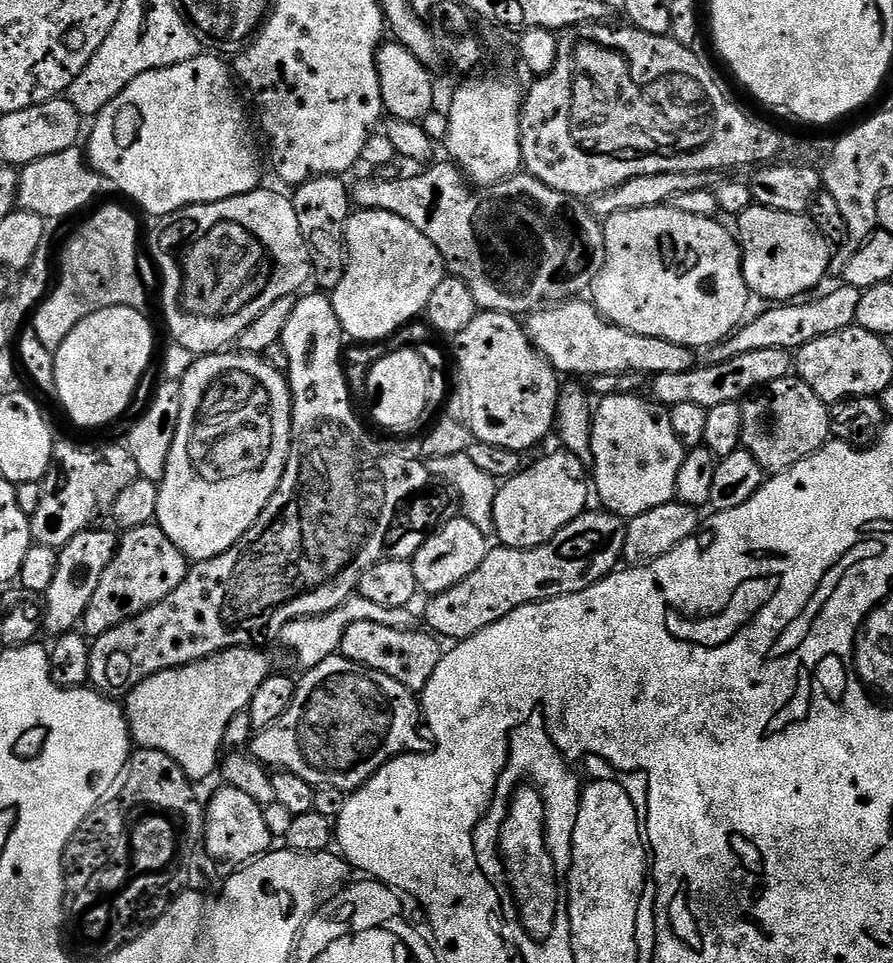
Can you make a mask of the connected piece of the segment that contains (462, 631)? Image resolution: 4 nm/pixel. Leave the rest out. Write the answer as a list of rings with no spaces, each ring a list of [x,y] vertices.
[[[585,510],[574,522],[558,530],[550,542],[537,548],[489,547],[482,566],[470,578],[462,578],[458,586],[450,586],[450,590],[427,601],[424,616],[422,612],[422,620],[429,624],[425,625],[445,641],[469,640],[522,606],[581,592],[612,575],[624,554],[628,525],[623,516],[607,510],[592,511]]]

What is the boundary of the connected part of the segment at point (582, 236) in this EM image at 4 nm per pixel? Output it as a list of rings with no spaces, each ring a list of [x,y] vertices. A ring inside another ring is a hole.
[[[451,162],[435,164],[417,171],[420,172],[417,176],[404,176],[401,180],[360,180],[356,185],[354,183],[351,185],[350,199],[357,209],[398,214],[398,218],[406,218],[406,222],[410,222],[414,230],[422,230],[422,234],[426,234],[426,238],[434,242],[438,254],[442,254],[445,269],[462,282],[466,282],[466,286],[470,286],[470,294],[474,294],[477,309],[485,312],[509,312],[511,316],[524,318],[545,306],[579,297],[583,293],[580,291],[583,288],[585,291],[589,287],[594,269],[604,263],[604,230],[601,221],[592,215],[587,203],[581,202],[575,196],[562,194],[546,186],[546,182],[527,174],[517,174],[501,184],[490,184],[477,190],[455,164]]]

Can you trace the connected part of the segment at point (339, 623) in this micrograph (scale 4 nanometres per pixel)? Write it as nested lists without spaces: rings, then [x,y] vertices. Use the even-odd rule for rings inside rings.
[[[353,594],[346,602],[342,602],[342,606],[338,606],[321,616],[307,616],[282,626],[278,640],[296,655],[297,662],[302,666],[301,669],[307,670],[318,666],[318,662],[326,662],[326,658],[339,653],[342,634],[346,634],[346,630],[350,630],[350,626],[354,622],[378,622],[382,626],[410,628],[417,623],[415,620],[418,620],[417,613],[415,616],[408,608],[378,606],[378,602],[370,602],[358,594]]]

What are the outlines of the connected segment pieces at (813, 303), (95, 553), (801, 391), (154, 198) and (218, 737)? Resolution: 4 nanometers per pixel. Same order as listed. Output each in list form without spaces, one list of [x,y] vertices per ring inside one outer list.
[[[841,283],[840,288],[820,296],[817,300],[804,298],[799,302],[780,302],[768,306],[765,312],[756,317],[745,319],[740,327],[727,340],[713,344],[707,349],[706,356],[711,363],[726,362],[738,354],[748,354],[750,350],[786,350],[795,353],[796,349],[814,342],[826,334],[838,334],[856,324],[856,311],[861,293],[854,286]]]
[[[93,526],[74,534],[70,542],[58,552],[58,566],[54,570],[54,582],[44,593],[44,622],[42,625],[49,637],[55,638],[73,631],[83,621],[86,610],[90,606],[90,598],[94,598],[94,589],[97,588],[106,566],[110,566],[110,558],[114,558],[118,536],[115,531],[107,532],[104,526]]]
[[[789,374],[786,378],[778,378],[778,382],[770,382],[762,388],[757,388],[755,392],[744,397],[740,409],[742,410],[741,445],[747,452],[754,454],[754,458],[758,458],[765,473],[786,472],[829,443],[829,405],[824,404],[822,398],[818,398],[818,394],[814,394],[814,390],[810,390],[810,386],[806,386],[806,382],[802,382],[795,374]]]
[[[201,54],[193,60],[187,60],[169,68],[159,68],[150,70],[146,74],[138,74],[138,78],[129,82],[101,112],[96,113],[91,121],[91,124],[93,123],[92,133],[88,136],[88,144],[86,143],[89,164],[100,173],[107,183],[109,180],[110,183],[117,184],[134,203],[141,204],[152,215],[152,218],[169,216],[179,208],[187,208],[189,204],[213,204],[219,200],[257,191],[261,187],[260,160],[256,157],[256,144],[252,141],[251,130],[248,129],[248,116],[244,113],[244,104],[240,101],[241,93],[234,83],[234,76],[229,65],[227,68],[219,59],[223,60],[216,54]]]
[[[259,647],[227,648],[205,660],[162,670],[127,693],[129,733],[140,748],[161,751],[178,762],[190,781],[204,780],[217,771],[230,718],[247,709],[254,690],[273,672],[271,658]]]

